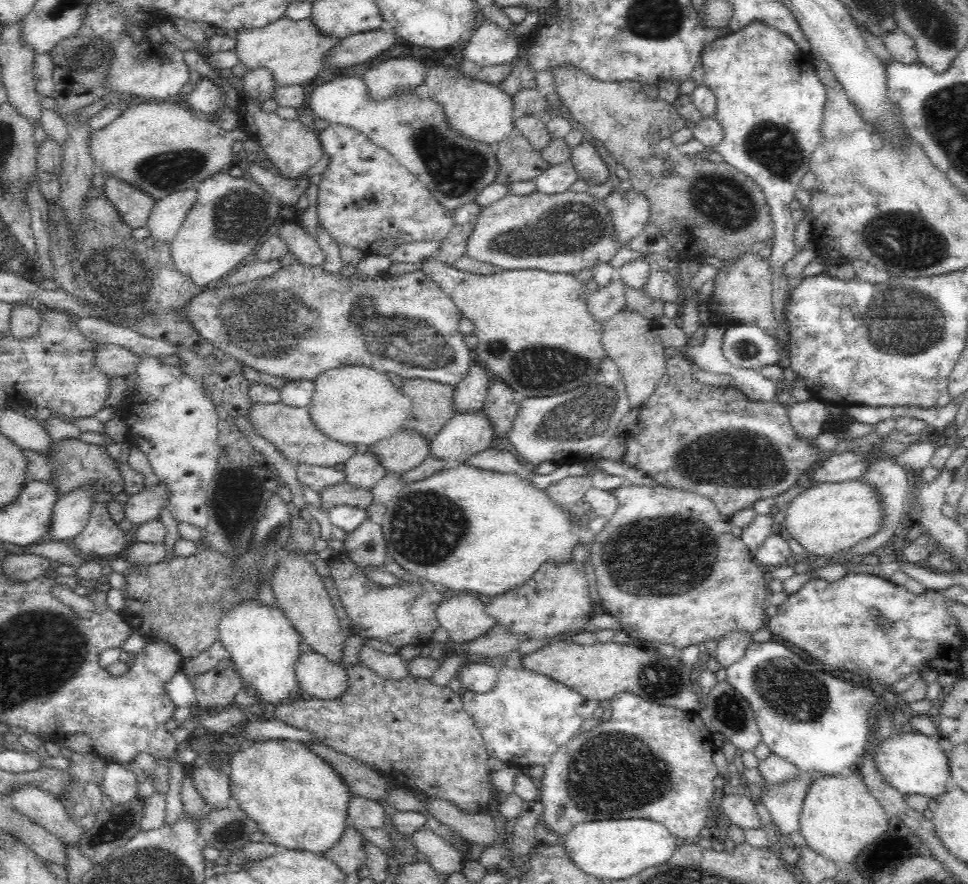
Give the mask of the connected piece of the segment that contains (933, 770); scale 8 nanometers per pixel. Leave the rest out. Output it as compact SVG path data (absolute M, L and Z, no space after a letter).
M918 732L900 735L890 733L873 746L872 758L877 774L903 796L920 794L934 798L946 793L952 785L948 761L936 736L929 737Z

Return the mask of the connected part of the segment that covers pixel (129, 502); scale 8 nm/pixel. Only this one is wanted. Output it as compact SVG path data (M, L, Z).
M159 484L157 487L139 491L128 495L126 501L122 502L122 515L124 520L131 523L133 527L150 522L159 518L160 506L167 506L167 490Z

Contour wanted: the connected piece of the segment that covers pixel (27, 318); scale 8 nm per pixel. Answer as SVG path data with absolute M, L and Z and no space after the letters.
M31 301L14 304L9 328L12 338L26 340L38 336L42 316L40 311L41 307Z

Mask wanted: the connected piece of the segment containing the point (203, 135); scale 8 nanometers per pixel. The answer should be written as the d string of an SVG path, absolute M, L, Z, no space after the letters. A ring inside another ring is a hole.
M160 101L160 102L138 102L138 104L132 104L131 107L128 107L128 110L124 110L122 114L114 117L106 126L103 126L101 129L92 132L89 136L89 155L91 156L92 162L94 162L94 167L96 173L112 179L118 179L120 183L126 183L133 188L141 190L144 194L150 196L154 200L162 200L166 196L172 194L172 192L178 192L178 190L188 190L188 188L195 188L198 183L202 182L208 177L211 177L214 173L224 172L231 165L231 159L233 157L232 145L236 140L245 141L246 139L253 139L249 134L241 133L239 129L232 129L231 131L226 131L220 127L214 118L210 118L206 115L196 114L190 111L188 106L180 106L180 104L174 104L170 101Z

